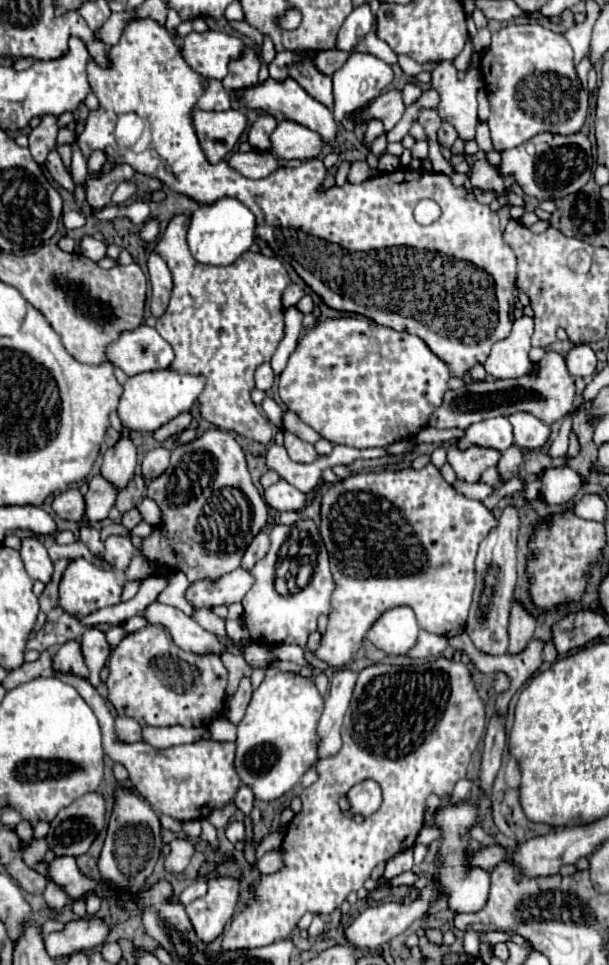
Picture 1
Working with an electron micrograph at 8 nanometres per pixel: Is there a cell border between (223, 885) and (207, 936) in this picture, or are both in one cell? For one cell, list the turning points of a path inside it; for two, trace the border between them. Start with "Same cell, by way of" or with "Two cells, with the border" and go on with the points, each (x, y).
Same cell, by way of (221, 910)

